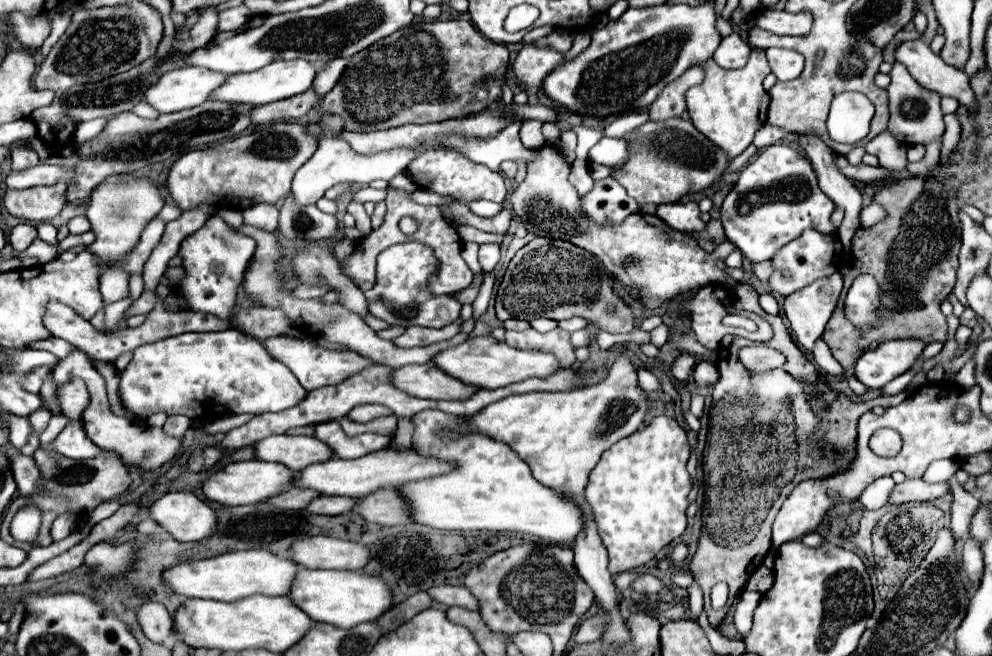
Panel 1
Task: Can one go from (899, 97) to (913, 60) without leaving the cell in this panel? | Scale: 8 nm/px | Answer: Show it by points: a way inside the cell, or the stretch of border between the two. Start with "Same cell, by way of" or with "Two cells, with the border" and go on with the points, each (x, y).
Two cells, with the border (895, 62), (902, 63), (910, 73), (910, 76), (920, 86), (936, 91), (941, 97)

